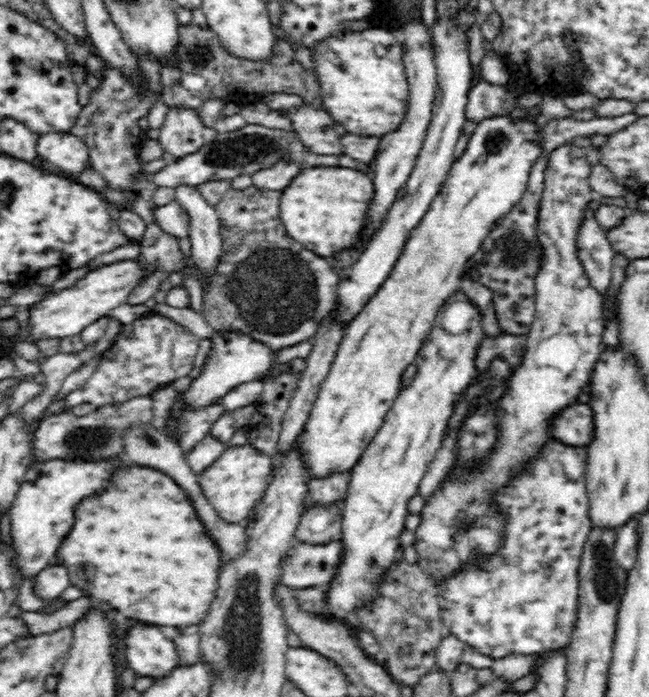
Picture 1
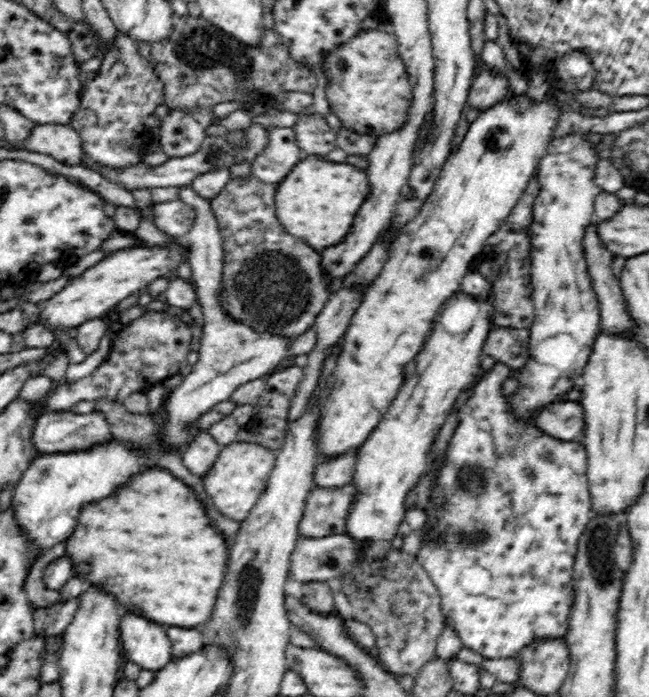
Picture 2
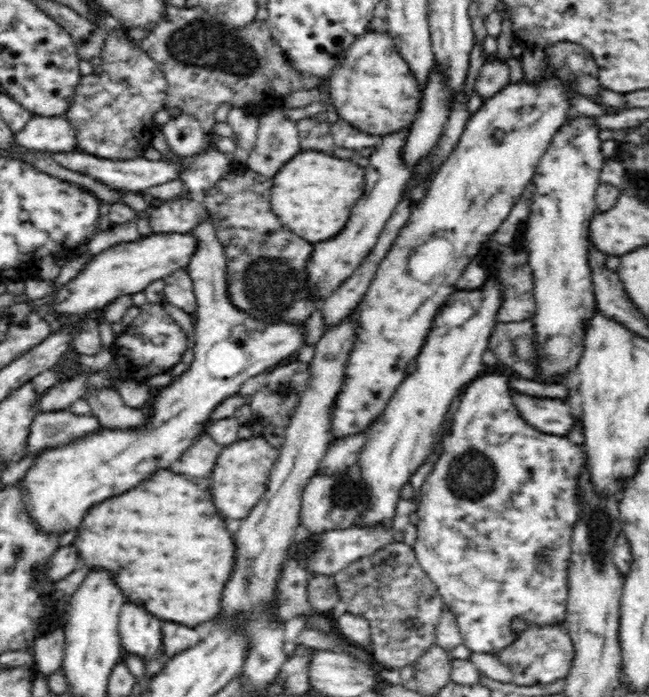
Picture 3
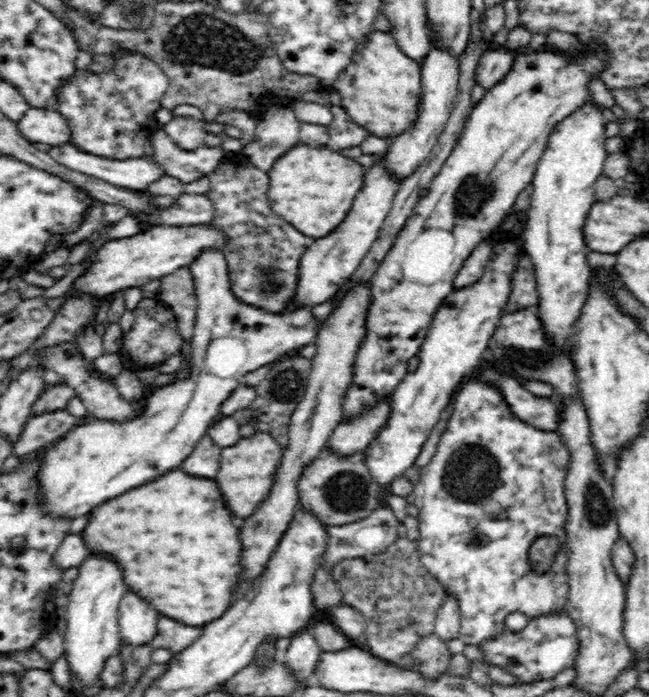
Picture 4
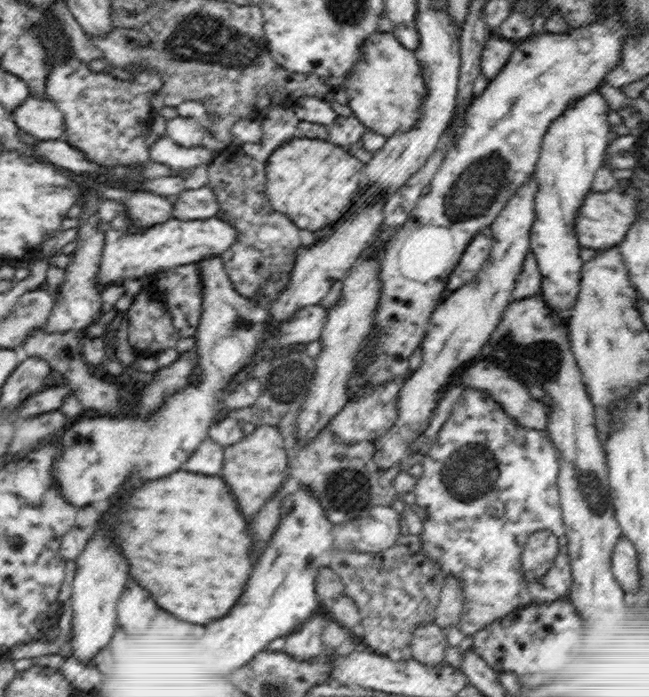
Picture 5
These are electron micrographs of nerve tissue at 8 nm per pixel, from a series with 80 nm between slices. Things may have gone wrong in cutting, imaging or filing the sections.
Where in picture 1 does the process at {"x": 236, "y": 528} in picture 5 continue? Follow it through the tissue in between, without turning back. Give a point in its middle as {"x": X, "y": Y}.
{"x": 139, "y": 547}

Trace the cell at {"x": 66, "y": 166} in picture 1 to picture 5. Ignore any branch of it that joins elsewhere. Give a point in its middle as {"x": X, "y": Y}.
{"x": 40, "y": 117}

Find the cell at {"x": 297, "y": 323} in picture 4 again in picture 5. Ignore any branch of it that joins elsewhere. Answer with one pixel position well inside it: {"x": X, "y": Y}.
{"x": 98, "y": 454}

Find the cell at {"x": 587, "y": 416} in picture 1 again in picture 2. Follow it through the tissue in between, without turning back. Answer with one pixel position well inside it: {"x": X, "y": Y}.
{"x": 565, "y": 421}

